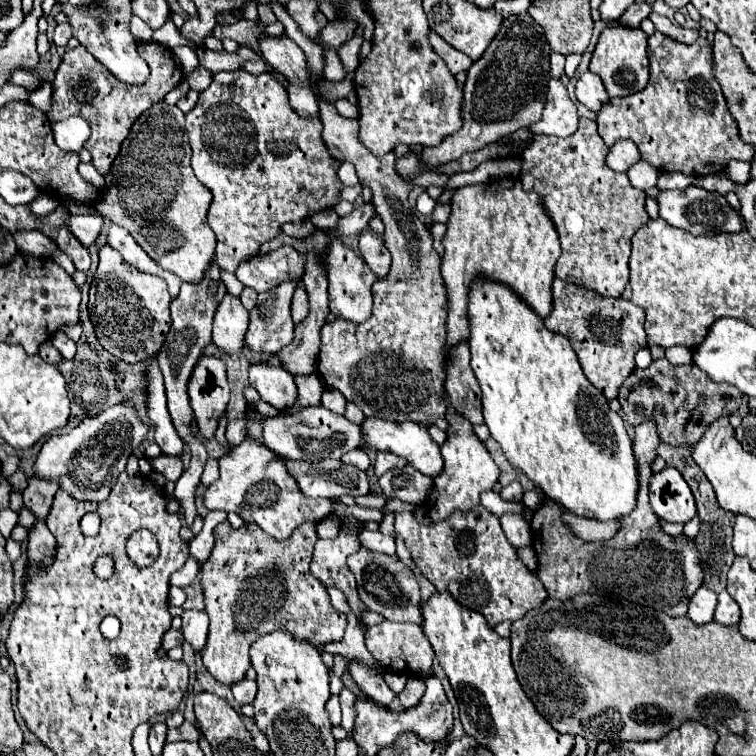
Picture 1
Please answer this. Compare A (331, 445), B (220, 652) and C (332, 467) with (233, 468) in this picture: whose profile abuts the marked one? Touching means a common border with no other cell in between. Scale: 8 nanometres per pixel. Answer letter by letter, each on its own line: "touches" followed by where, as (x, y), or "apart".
A: touches (272, 450)
B: touches (271, 534)
C: touches (296, 484)

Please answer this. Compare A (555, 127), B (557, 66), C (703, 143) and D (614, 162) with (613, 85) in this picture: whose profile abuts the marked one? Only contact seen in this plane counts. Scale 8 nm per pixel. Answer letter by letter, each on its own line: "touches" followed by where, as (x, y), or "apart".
A: apart
B: apart
C: touches (648, 75)
D: apart

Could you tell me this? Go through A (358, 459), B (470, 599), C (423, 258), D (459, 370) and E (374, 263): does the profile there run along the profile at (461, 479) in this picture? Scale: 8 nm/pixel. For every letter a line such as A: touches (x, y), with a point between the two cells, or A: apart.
A: apart
B: touches (452, 512)
C: touches (444, 403)
D: touches (456, 410)
E: apart

